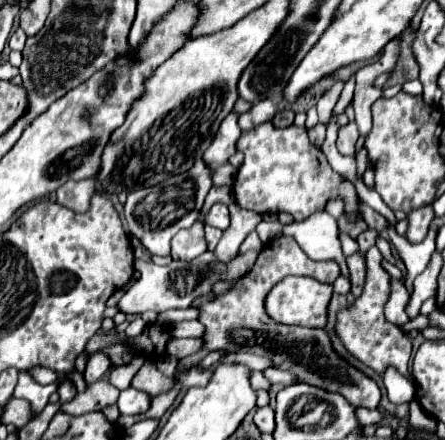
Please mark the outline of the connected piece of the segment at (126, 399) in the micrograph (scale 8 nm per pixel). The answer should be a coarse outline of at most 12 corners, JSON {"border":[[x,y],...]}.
{"border":[[133,389],[121,391],[117,401],[121,415],[145,413],[151,395]]}

